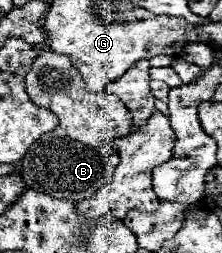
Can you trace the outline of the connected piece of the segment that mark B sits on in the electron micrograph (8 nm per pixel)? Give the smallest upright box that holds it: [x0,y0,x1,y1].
[21,50,133,202]

